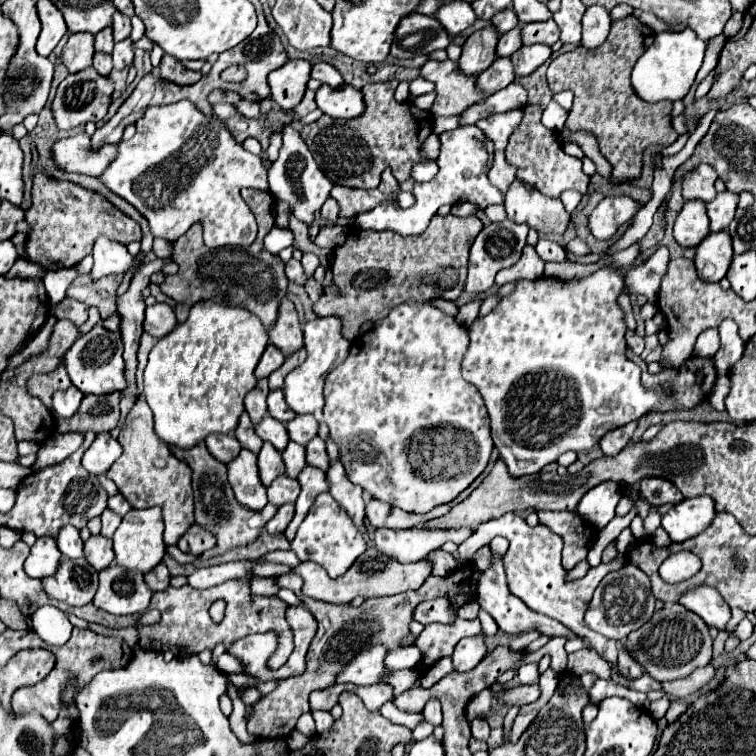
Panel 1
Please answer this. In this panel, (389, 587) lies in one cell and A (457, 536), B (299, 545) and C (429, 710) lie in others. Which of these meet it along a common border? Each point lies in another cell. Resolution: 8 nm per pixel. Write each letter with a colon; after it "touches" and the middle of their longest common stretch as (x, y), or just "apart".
A: touches (393, 558)
B: touches (325, 569)
C: apart

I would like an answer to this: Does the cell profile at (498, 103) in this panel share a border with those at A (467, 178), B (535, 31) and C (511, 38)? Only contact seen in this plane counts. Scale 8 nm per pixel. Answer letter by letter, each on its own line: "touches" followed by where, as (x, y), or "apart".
A: touches (468, 124)
B: apart
C: apart

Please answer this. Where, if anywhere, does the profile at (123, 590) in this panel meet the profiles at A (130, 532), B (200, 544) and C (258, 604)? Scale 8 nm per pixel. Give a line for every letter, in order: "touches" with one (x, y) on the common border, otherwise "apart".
A: touches (127, 568)
B: apart
C: touches (149, 602)

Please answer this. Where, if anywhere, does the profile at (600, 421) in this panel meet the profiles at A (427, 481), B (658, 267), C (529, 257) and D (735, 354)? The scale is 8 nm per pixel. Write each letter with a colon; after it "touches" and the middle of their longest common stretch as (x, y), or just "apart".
A: touches (476, 387)
B: touches (622, 281)
C: touches (531, 280)
D: touches (714, 367)

